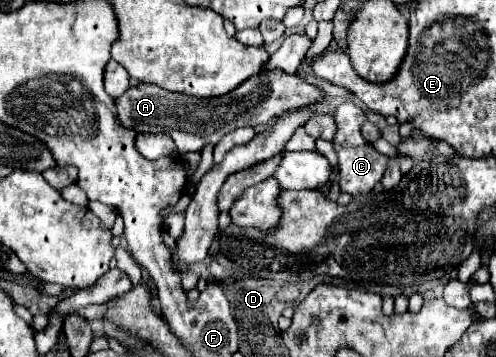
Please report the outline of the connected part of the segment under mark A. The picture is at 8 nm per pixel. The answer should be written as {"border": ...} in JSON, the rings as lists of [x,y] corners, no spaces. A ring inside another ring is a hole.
{"border":[[[268,70],[242,82],[240,88],[230,92],[230,96],[220,98],[192,98],[174,92],[166,92],[154,84],[132,86],[126,94],[116,98],[116,110],[120,114],[120,124],[124,128],[136,130],[138,134],[166,134],[174,140],[180,154],[202,152],[206,144],[218,144],[222,136],[240,126],[268,124],[272,118],[284,114],[286,110],[310,104],[320,92],[308,86],[304,80],[282,70]]]}

